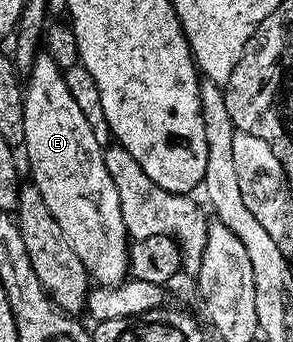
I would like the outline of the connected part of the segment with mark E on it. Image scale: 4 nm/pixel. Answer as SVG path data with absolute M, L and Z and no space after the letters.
M46 53L37 55L29 72L25 83L23 108L25 150L27 163L31 166L30 182L41 193L45 205L49 205L49 213L53 213L57 225L61 225L61 233L69 237L69 245L73 245L73 253L81 257L81 265L85 265L88 276L96 284L105 287L119 286L129 275L129 236L125 217L121 215L121 197L117 195L117 185L113 185L113 177L109 177L109 169L105 169L104 144L99 143L97 137L93 137L93 129L81 105L73 101L69 85L65 85L63 71L55 64L53 57Z

